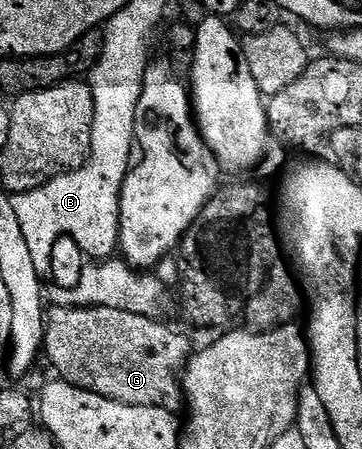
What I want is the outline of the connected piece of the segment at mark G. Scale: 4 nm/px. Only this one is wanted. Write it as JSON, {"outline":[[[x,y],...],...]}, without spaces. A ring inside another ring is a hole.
{"outline":[[[51,305],[46,312],[46,341],[44,343],[44,358],[54,365],[54,370],[59,379],[68,384],[72,384],[81,390],[92,392],[96,396],[104,396],[108,400],[116,400],[120,404],[129,406],[155,406],[175,412],[181,411],[184,406],[184,395],[182,393],[182,379],[180,377],[185,365],[186,359],[192,353],[191,339],[185,334],[177,334],[172,327],[165,321],[154,321],[146,319],[143,315],[132,315],[130,312],[124,312],[117,308],[108,308],[100,306],[78,306],[62,307]]]}

